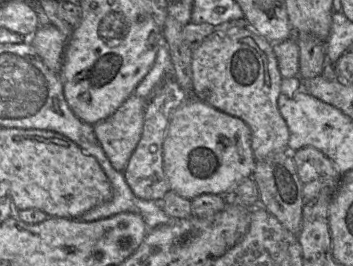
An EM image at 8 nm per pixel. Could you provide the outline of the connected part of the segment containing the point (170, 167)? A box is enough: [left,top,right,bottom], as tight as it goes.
[162,95,256,200]

